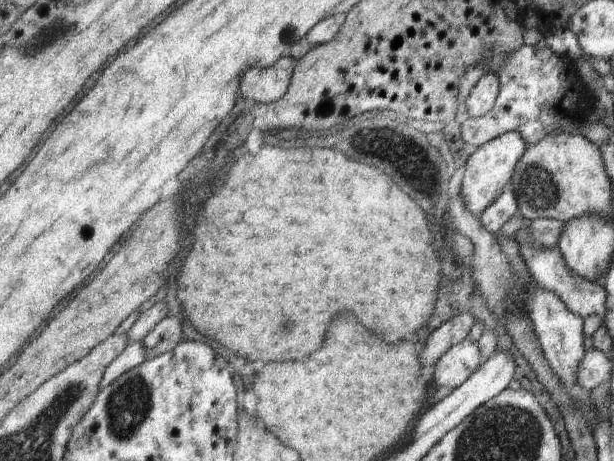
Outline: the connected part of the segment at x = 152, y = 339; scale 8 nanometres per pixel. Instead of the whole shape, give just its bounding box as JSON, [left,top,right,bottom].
[143,316,184,360]

